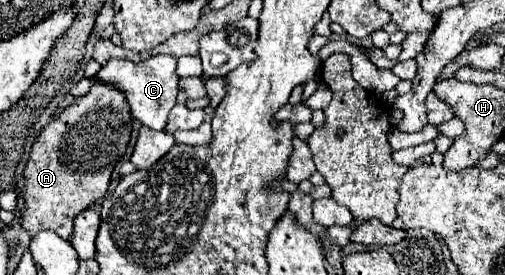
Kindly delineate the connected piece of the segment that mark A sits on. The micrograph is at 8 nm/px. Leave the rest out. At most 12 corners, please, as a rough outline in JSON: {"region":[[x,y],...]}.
{"region":[[100,84],[44,126],[22,174],[22,228],[70,240],[130,142]]}

